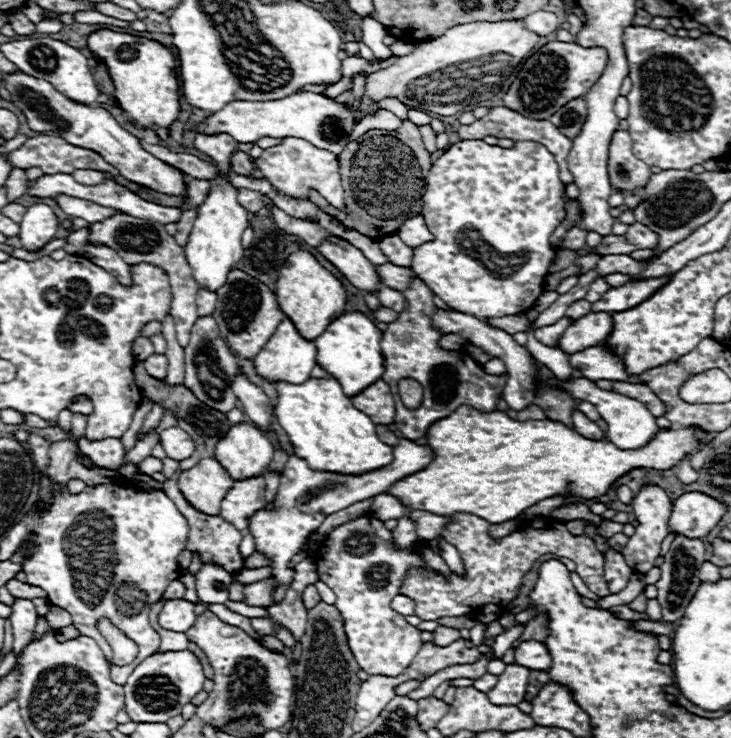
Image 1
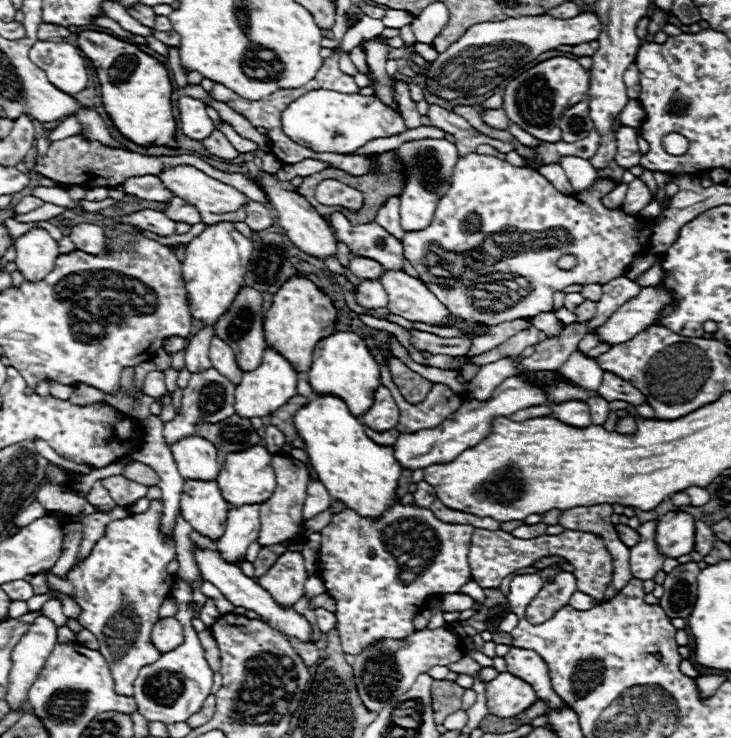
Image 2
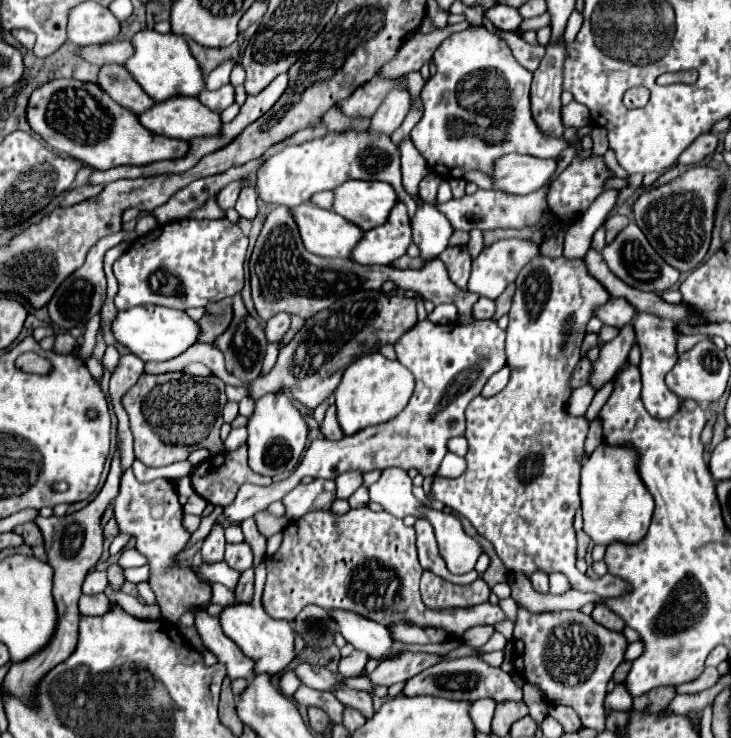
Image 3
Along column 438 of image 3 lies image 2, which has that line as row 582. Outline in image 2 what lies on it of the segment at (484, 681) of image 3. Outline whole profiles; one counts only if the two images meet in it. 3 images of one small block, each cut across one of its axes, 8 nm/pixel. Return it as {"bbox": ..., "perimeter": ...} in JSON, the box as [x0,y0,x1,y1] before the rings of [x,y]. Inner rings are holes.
{"bbox":[660,562,700,618],"perimeter":[[[698,562],[678,564],[672,572],[666,574],[664,596],[660,598],[660,606],[668,618],[688,618],[692,606],[696,602],[696,576],[700,568]]]}

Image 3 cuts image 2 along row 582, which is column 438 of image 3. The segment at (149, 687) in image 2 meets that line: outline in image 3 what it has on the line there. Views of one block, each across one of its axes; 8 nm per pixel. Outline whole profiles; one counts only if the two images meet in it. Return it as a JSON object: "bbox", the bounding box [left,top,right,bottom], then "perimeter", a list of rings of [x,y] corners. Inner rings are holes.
{"bbox":[420,172,442,202],"perimeter":[[[428,172],[420,182],[420,200],[422,202],[436,202],[436,192],[442,182],[442,176],[436,172]]]}

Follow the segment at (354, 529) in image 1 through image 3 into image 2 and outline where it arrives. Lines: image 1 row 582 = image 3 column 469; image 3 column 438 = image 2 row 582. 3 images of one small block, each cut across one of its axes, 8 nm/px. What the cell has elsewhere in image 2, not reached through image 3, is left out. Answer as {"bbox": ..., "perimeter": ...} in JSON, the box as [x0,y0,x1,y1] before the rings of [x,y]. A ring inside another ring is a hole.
{"bbox":[318,506,474,654],"perimeter":[[[392,506],[380,518],[362,518],[354,510],[334,514],[332,522],[322,528],[322,548],[318,556],[318,576],[324,580],[326,592],[336,600],[336,628],[346,654],[360,654],[368,644],[380,638],[402,640],[416,632],[414,616],[422,610],[432,594],[454,594],[470,576],[468,548],[474,526],[446,524],[434,518],[428,508]]]}

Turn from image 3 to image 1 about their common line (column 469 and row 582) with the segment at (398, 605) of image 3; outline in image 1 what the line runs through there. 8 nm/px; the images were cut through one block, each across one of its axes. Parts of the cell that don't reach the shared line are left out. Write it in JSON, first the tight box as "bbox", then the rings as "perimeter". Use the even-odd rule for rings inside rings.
{"bbox":[604,548,634,594],"perimeter":[[[608,548],[604,552],[604,578],[610,586],[610,592],[618,594],[620,590],[624,590],[626,584],[630,582],[632,574],[634,574],[634,570],[630,570],[630,566],[626,566],[622,552],[618,552],[614,548]]]}

